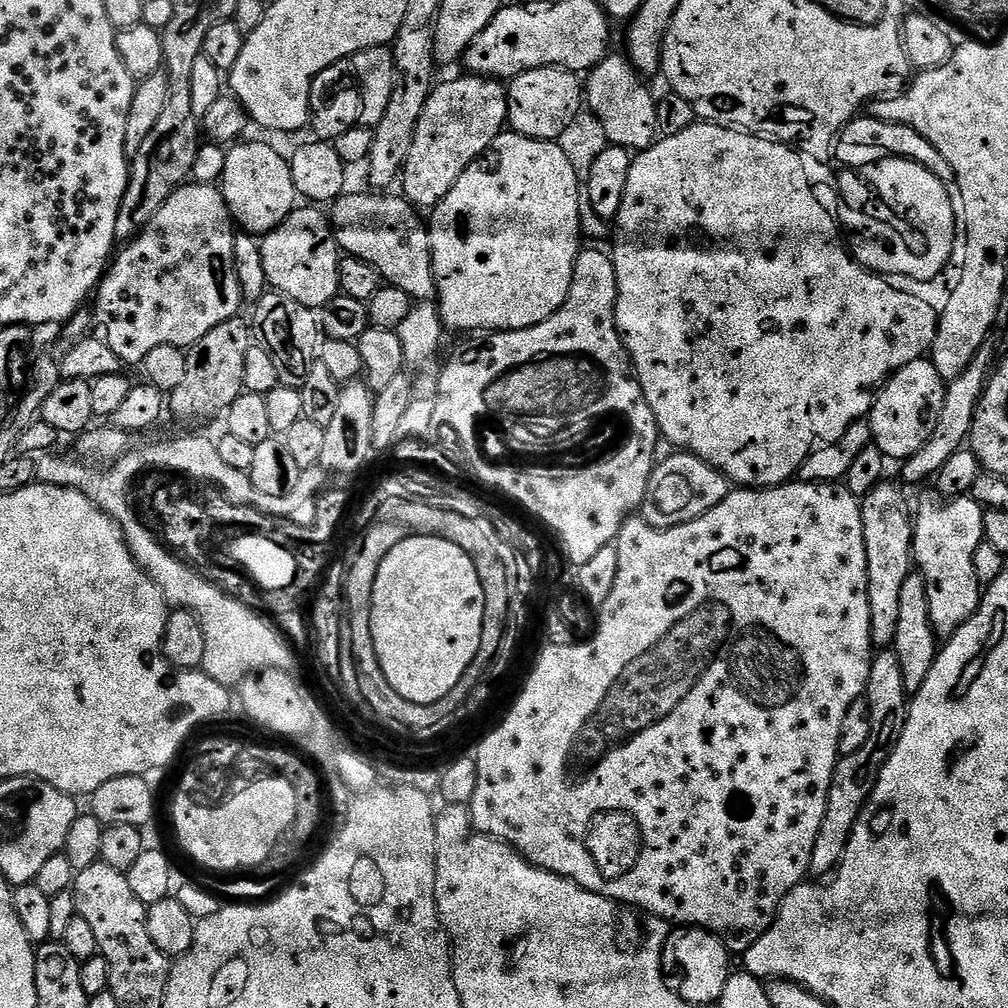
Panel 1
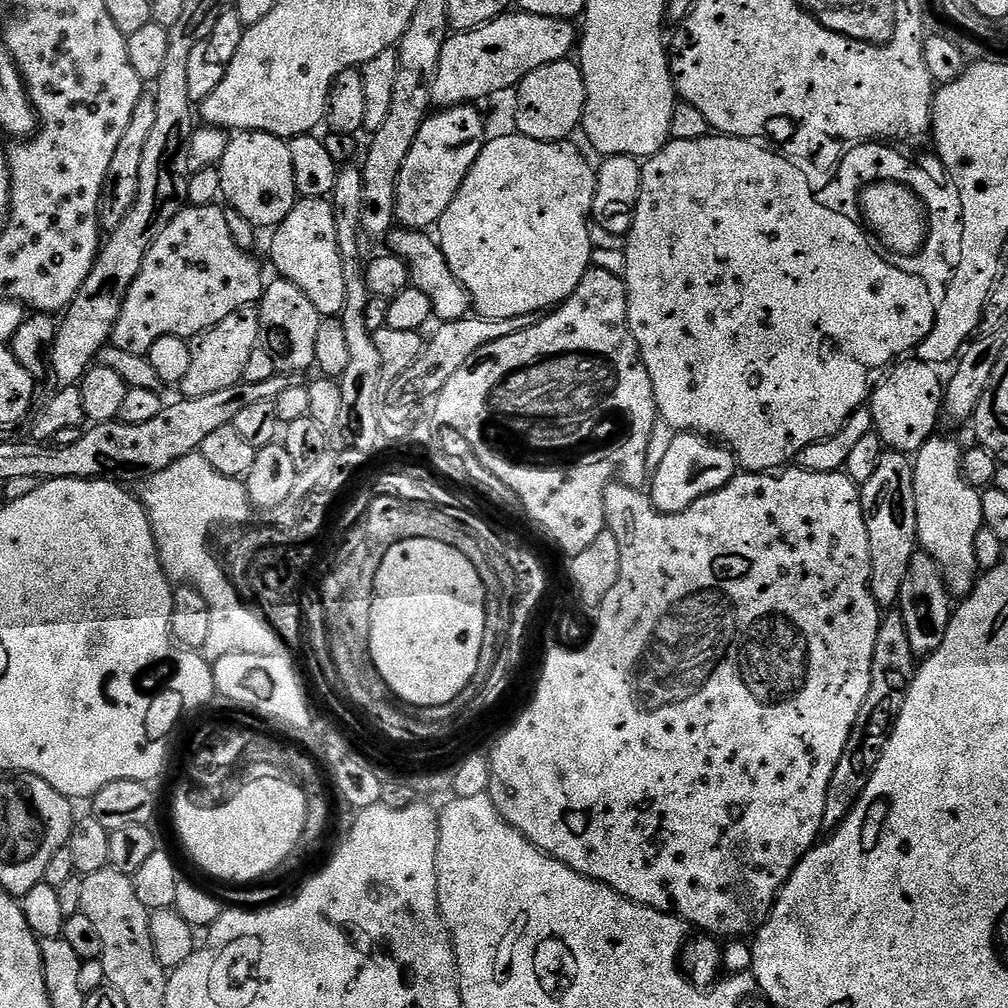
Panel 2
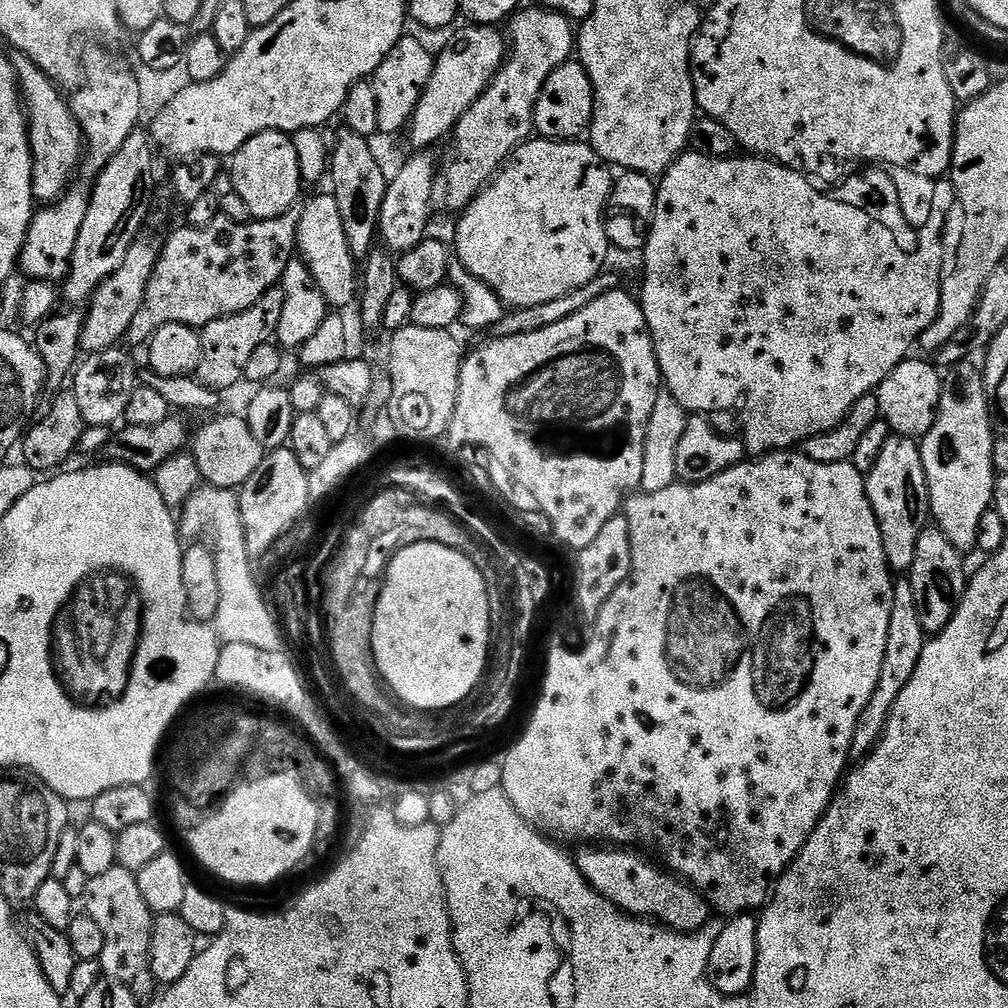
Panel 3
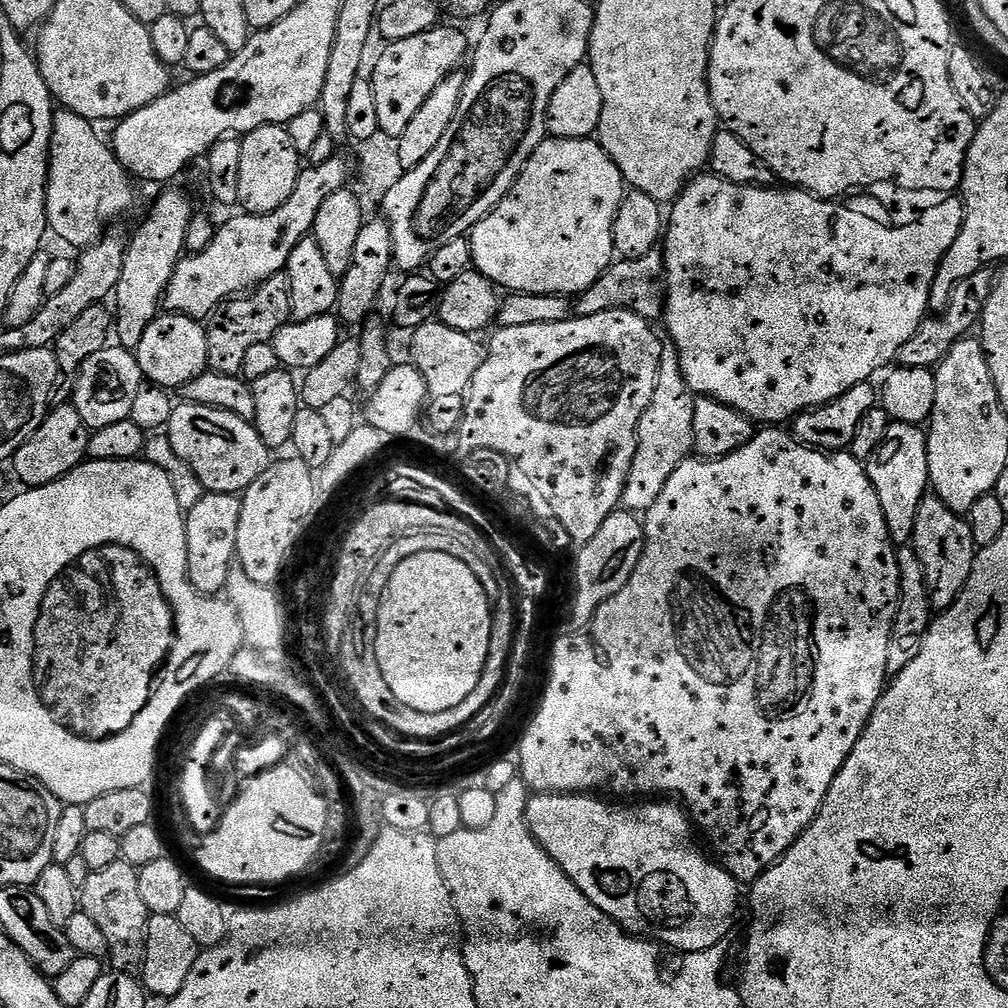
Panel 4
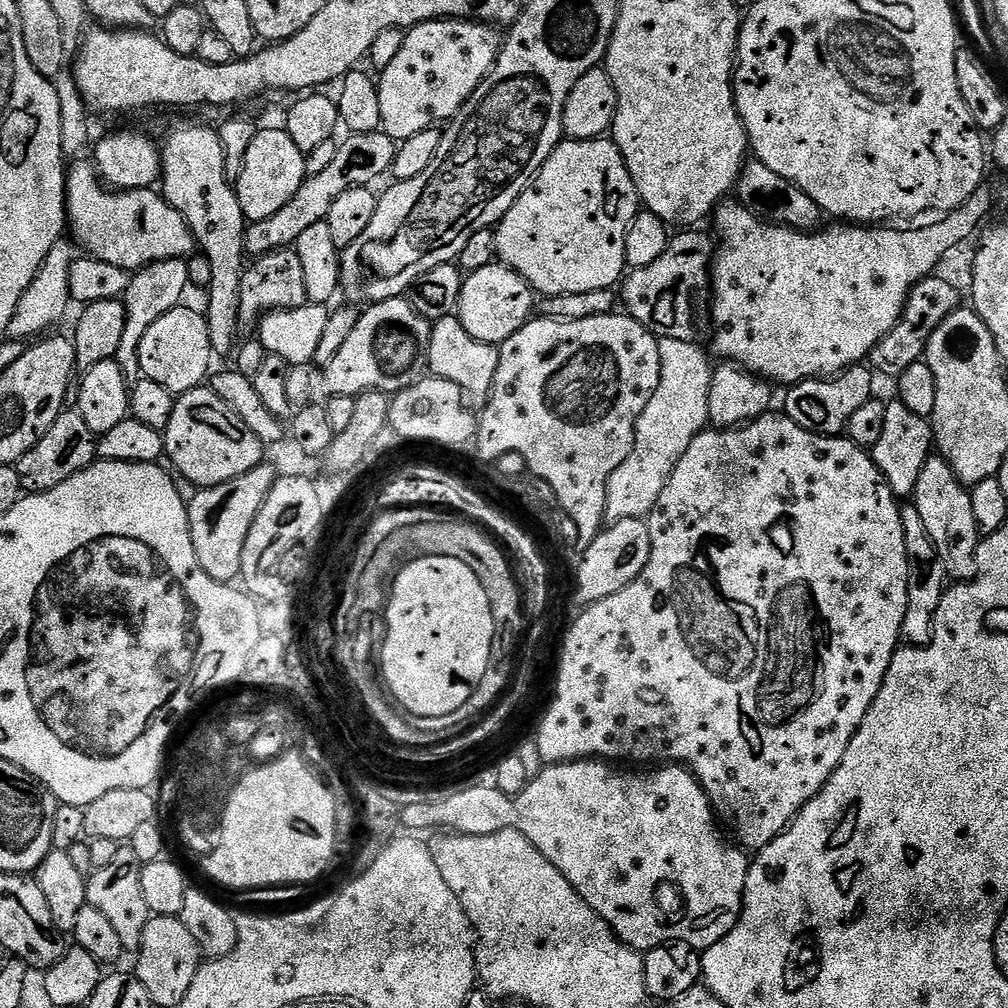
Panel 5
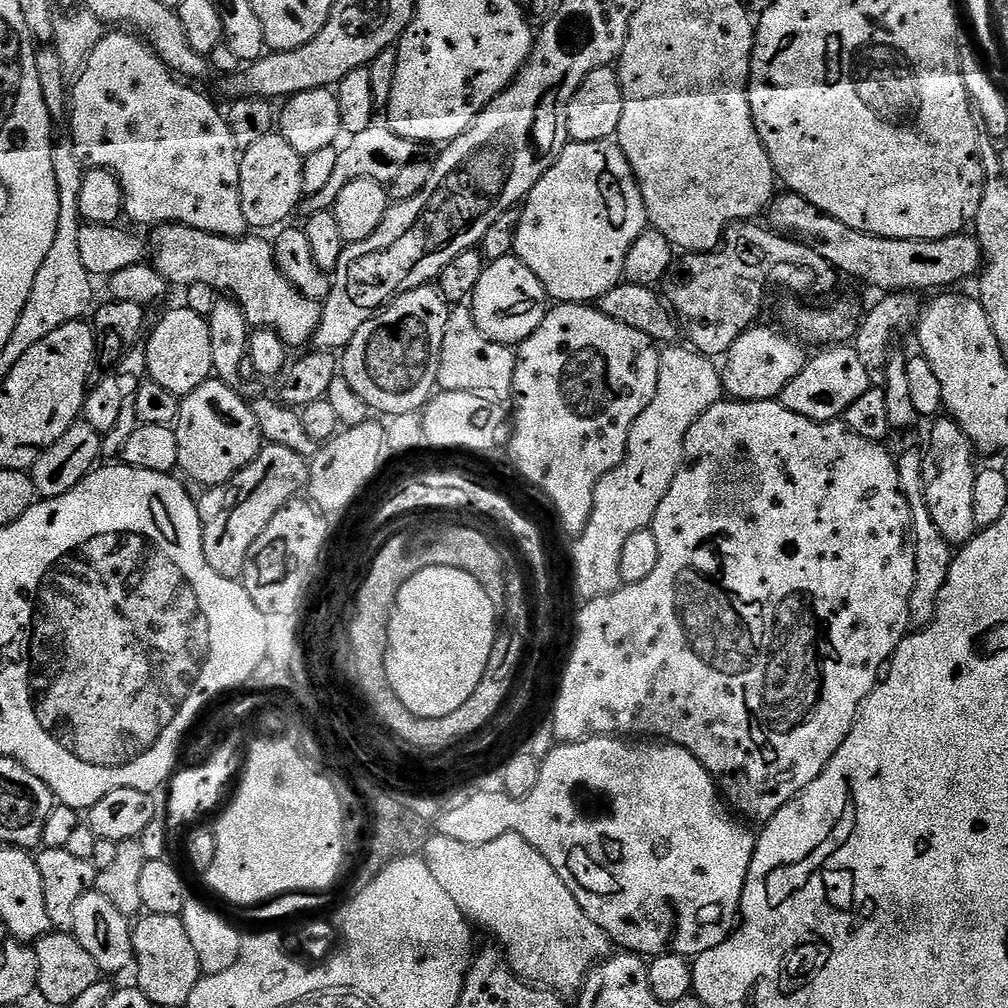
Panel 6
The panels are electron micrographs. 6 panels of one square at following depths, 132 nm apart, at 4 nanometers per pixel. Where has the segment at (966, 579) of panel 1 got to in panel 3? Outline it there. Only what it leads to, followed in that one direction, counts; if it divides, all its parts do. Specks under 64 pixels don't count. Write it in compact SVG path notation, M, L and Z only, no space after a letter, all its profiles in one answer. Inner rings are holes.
M965 362L947 369L942 380L944 389L940 395L936 421L919 441L922 466L926 470L928 483L928 510L931 519L935 527L940 528L942 534L946 534L946 538L950 538L950 542L962 554L968 554L968 551L976 548L978 522L982 519L982 514L992 507L994 482L998 475L994 466L994 442L997 433L992 432L993 417L990 415L990 401L984 389L984 373L974 365L975 363Z

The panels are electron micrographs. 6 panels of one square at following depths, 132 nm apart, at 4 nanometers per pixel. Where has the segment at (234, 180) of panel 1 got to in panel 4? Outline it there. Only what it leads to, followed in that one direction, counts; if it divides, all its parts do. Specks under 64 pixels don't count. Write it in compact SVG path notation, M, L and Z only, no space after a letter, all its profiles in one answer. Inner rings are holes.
M282 124L258 126L258 130L243 133L240 140L242 158L240 160L240 180L238 194L239 207L249 216L270 214L294 194L302 171L302 153L290 142L287 127Z

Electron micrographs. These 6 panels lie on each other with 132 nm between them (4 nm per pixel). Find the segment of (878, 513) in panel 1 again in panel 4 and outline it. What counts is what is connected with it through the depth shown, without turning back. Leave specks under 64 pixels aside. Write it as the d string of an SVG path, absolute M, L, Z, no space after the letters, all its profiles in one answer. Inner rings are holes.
M893 423L886 430L886 438L880 449L866 461L868 477L882 502L882 514L886 518L892 542L904 546L914 534L914 522L918 522L918 506L929 491L928 483L928 433L915 424Z

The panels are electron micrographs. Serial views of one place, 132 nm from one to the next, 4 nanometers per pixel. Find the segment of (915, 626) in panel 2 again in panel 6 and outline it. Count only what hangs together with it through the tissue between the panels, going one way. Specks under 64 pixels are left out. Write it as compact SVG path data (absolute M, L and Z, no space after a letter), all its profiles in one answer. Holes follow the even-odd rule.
M936 418L931 421L932 429L928 432L928 449L923 449L924 457L924 497L926 506L930 510L930 518L934 518L934 526L942 530L942 538L953 546L963 546L970 543L978 531L974 522L974 478L978 471L978 464L972 461L974 449L966 438L964 431L951 418Z

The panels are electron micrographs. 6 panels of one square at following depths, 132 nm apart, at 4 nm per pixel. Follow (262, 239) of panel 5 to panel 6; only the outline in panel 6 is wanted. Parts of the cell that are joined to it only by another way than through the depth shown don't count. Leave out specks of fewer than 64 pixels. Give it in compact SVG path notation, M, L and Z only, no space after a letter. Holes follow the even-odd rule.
M380 122L373 123L372 127L362 130L362 134L351 137L347 142L349 144L345 148L343 146L339 149L330 182L303 201L302 212L305 217L313 216L315 212L331 210L336 205L338 194L342 194L343 188L358 178L370 178L377 180L379 184L391 185L392 180L398 178L398 174L402 174L402 170L406 170L406 166L410 166L412 160L418 156L416 141L394 134L392 128Z

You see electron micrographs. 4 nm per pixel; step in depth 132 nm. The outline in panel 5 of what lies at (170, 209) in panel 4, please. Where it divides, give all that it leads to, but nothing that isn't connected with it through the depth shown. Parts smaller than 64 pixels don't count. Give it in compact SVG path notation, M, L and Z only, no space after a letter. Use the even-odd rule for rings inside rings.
M178 259L154 263L148 268L140 269L129 279L127 290L122 297L127 314L125 333L122 334L115 361L130 384L141 379L138 347L142 344L143 335L154 326L154 322L162 318L162 315L183 303L182 298L190 286L188 280L187 263Z

